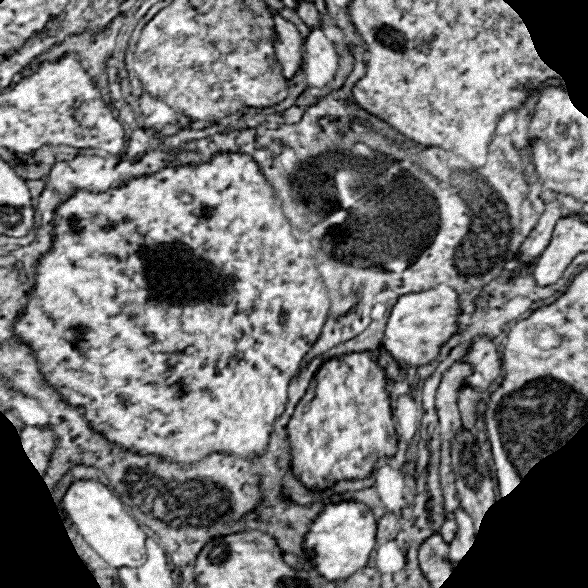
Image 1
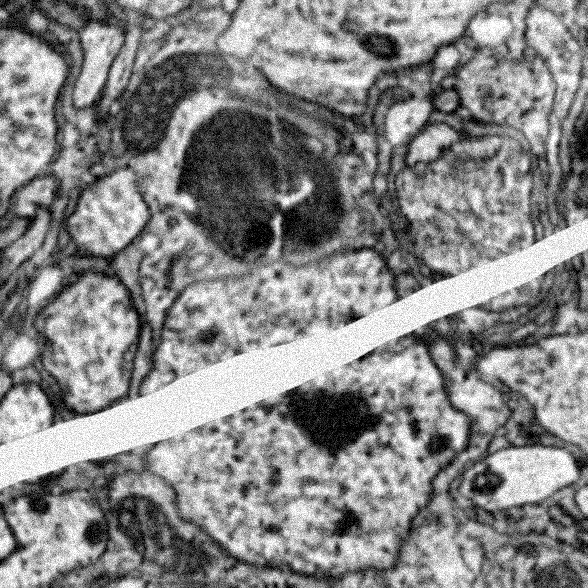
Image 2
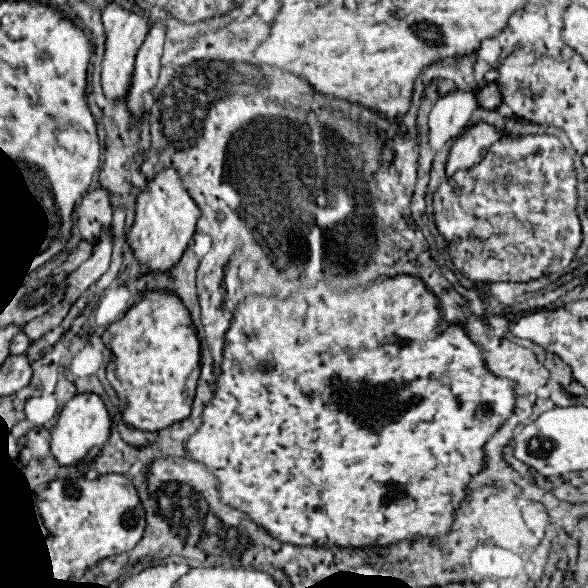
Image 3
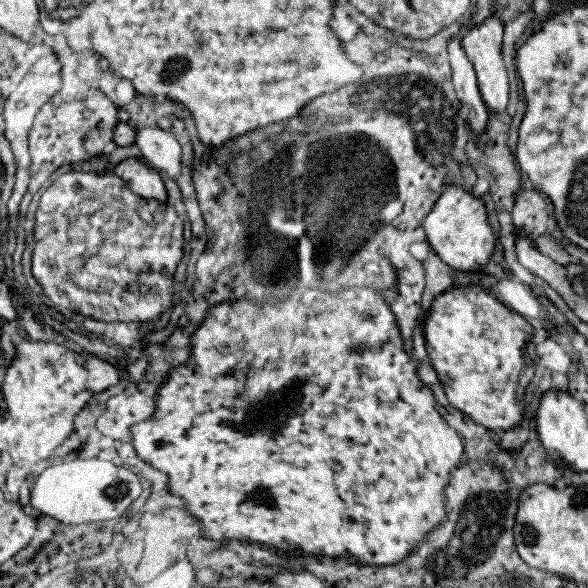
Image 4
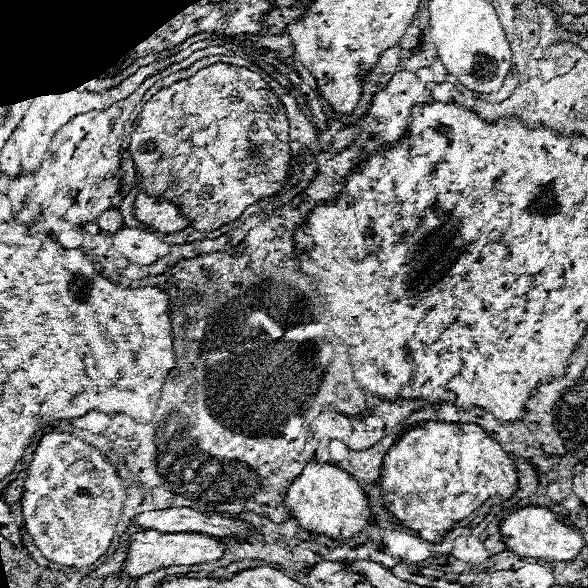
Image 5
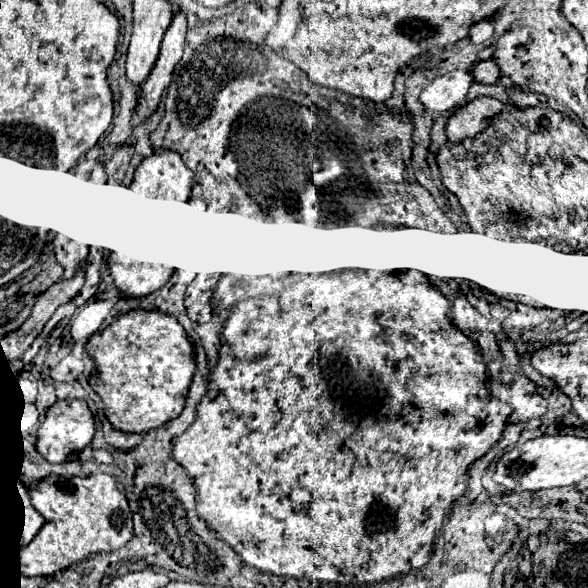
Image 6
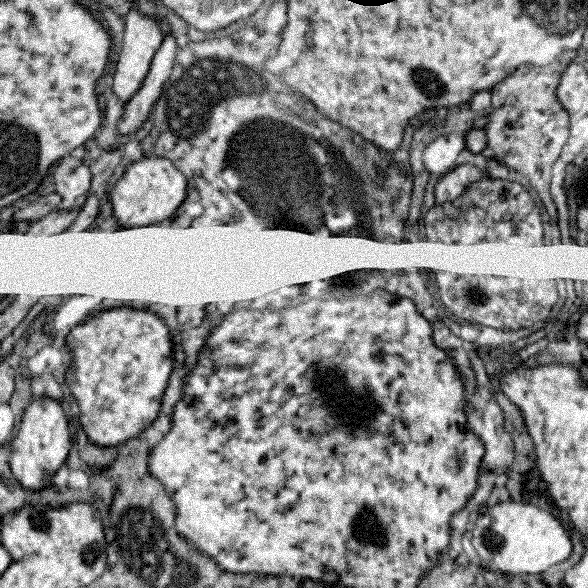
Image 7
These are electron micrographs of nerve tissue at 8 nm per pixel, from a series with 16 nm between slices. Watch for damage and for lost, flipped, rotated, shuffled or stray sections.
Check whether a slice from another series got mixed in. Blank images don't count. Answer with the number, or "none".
none

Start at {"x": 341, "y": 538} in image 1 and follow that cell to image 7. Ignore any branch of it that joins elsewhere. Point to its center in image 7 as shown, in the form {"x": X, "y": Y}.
{"x": 45, "y": 439}

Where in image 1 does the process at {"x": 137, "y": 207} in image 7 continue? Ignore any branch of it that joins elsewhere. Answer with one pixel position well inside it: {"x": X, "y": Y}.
{"x": 420, "y": 321}

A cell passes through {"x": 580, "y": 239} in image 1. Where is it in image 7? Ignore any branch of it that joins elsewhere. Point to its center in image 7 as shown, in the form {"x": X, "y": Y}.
{"x": 142, "y": 39}

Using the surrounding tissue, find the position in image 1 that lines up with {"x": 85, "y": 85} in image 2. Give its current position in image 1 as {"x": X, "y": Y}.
{"x": 552, "y": 271}

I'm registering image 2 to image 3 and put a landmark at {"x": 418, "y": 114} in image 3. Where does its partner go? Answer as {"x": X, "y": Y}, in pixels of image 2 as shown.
{"x": 374, "y": 116}

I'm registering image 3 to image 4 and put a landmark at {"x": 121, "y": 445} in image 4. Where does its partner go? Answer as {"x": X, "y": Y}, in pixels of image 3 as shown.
{"x": 529, "y": 398}

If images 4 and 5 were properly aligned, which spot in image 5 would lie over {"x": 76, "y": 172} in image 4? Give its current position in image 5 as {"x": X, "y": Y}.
{"x": 130, "y": 153}

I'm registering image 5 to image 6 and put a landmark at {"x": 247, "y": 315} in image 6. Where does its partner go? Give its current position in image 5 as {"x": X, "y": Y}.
{"x": 371, "y": 375}

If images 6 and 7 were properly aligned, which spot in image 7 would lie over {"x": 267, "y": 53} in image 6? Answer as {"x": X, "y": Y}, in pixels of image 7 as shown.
{"x": 266, "y": 76}

